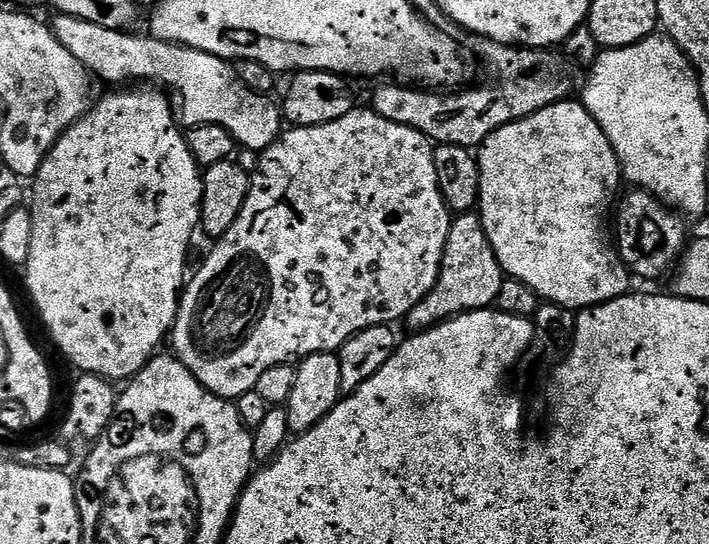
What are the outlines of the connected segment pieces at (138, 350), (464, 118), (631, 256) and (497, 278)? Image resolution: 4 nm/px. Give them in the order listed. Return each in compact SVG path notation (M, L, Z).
M136 86L133 92L124 92L128 90L112 90L109 96L104 96L95 101L89 107L88 113L84 115L76 124L71 124L69 128L64 131L58 138L58 142L48 151L48 156L42 162L42 166L36 171L34 183L36 183L36 197L33 198L32 204L30 200L30 211L32 214L32 221L34 222L34 238L30 238L30 258L27 264L23 265L22 272L24 272L24 280L28 283L28 292L32 295L32 300L36 303L36 308L40 311L40 316L44 319L44 324L48 327L48 332L52 335L54 343L60 347L60 352L73 364L74 367L80 368L81 373L90 376L102 376L105 380L113 382L127 381L129 378L141 372L148 364L148 361L153 356L157 355L160 343L165 343L166 337L171 333L172 327L176 325L176 312L180 309L180 298L182 289L186 284L186 275L184 276L184 263L188 260L188 247L192 244L192 235L198 232L200 228L200 207L202 206L202 190L204 189L204 181L202 179L202 169L197 164L194 154L190 154L188 149L188 137L182 131L179 124L176 123L176 117L172 115L172 105L169 97L163 91L157 90L152 86Z
M469 35L467 39L468 41L463 41L462 44L465 53L485 52L488 55L488 84L480 84L477 88L465 87L463 90L425 90L420 86L401 86L399 83L391 82L392 84L378 89L373 94L370 101L371 107L378 115L390 122L398 122L402 126L410 126L418 130L427 136L433 145L449 144L476 150L494 130L510 122L518 122L546 106L554 106L559 100L569 99L573 95L572 76L568 73L570 64L559 51L496 44L484 36Z
M632 190L629 193L624 201L619 201L614 216L614 243L633 277L660 280L665 275L665 279L679 264L690 240L685 217L648 192Z
M475 211L459 213L453 219L450 234L446 238L438 282L430 290L430 294L426 294L426 298L422 298L422 302L418 302L414 310L410 310L406 317L409 328L407 331L412 334L424 332L435 324L460 316L463 312L493 307L505 279L504 268L486 238L479 215Z

